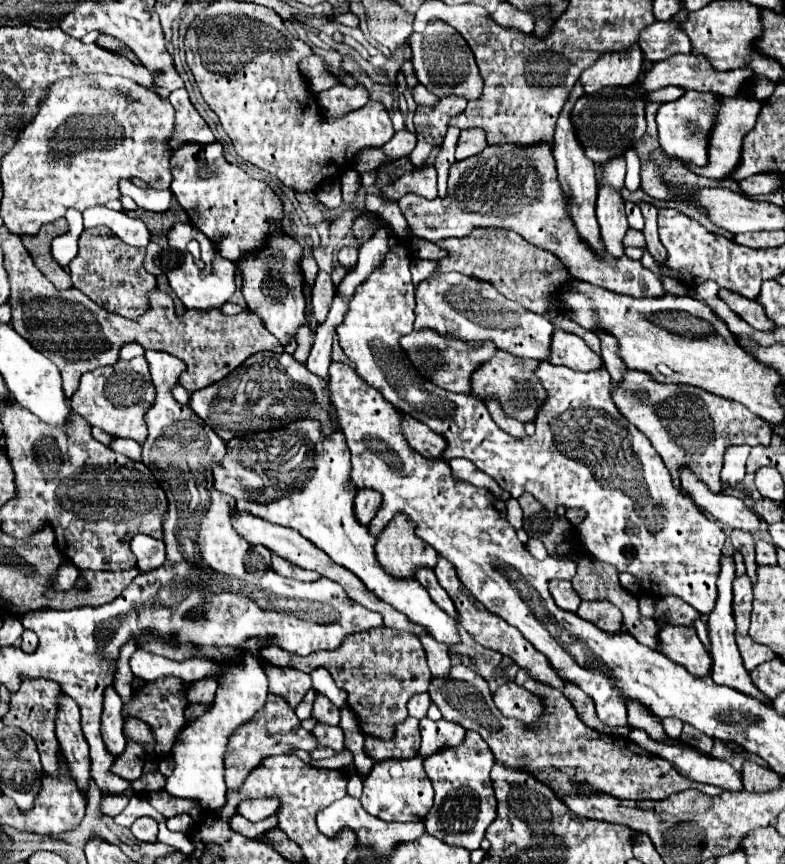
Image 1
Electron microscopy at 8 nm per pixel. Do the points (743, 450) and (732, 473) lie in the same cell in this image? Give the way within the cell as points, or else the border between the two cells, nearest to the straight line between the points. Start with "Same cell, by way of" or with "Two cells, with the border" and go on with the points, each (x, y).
Same cell, by way of (731, 462)

